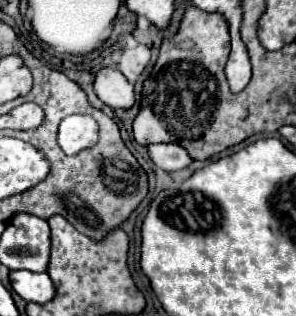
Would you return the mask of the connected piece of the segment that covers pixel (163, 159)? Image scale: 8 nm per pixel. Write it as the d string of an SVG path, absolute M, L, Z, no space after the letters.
M153 143L153 145L145 145L145 149L151 163L163 171L177 171L193 161L187 157L185 149L173 143Z

